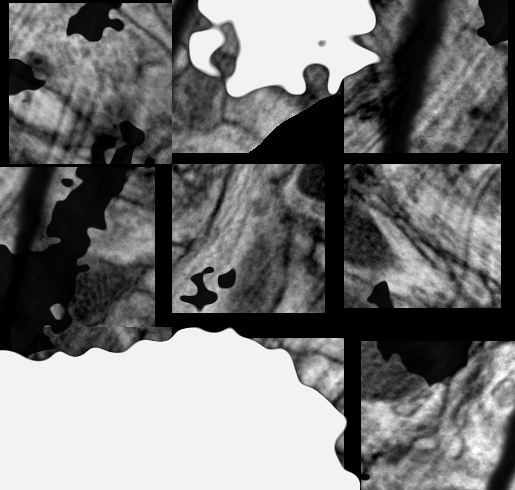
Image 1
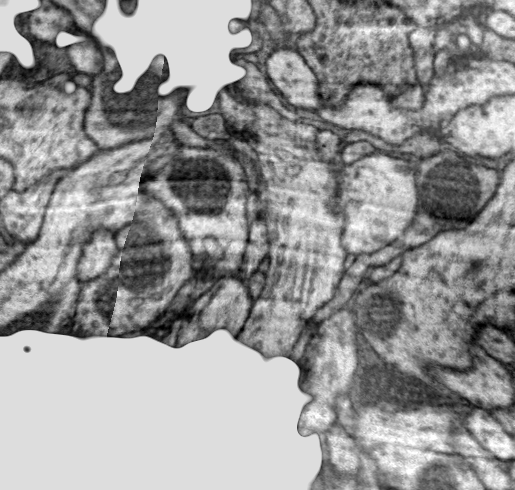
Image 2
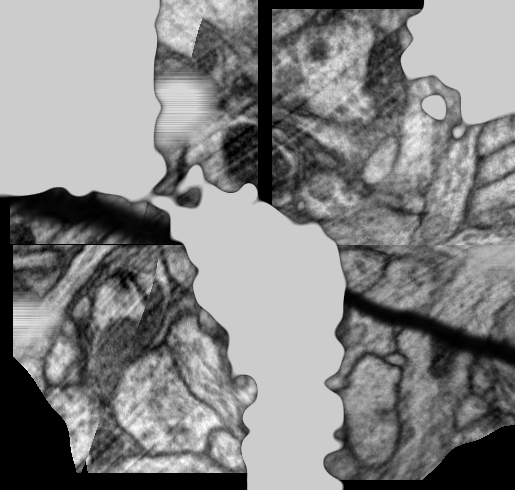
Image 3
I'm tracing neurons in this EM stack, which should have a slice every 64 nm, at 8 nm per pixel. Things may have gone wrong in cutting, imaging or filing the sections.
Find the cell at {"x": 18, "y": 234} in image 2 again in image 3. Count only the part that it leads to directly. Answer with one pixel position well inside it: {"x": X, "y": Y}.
{"x": 196, "y": 359}

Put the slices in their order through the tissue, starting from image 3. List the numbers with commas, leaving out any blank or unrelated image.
3, 1, 2

